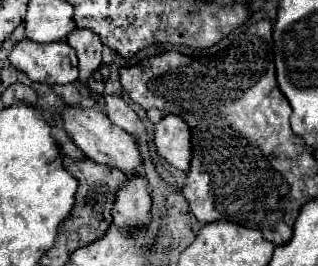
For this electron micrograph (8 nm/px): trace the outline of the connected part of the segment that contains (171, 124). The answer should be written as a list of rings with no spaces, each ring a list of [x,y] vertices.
[[[173,114],[163,116],[163,120],[155,124],[153,144],[159,156],[173,168],[183,172],[189,170],[191,140],[189,140],[189,128],[183,118],[177,118]]]

